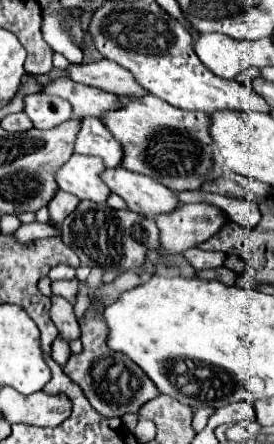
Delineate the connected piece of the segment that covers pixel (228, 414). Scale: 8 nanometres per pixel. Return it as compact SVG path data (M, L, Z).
M229 403L225 407L219 407L211 417L207 425L223 425L223 423L239 423L239 421L251 421L255 419L255 409L251 403Z

